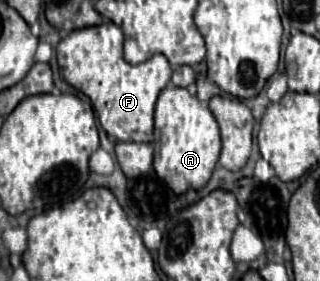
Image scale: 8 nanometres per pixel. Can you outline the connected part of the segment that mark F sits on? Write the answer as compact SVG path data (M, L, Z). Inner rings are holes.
M102 23L72 31L58 43L56 57L64 79L90 97L100 125L110 139L146 143L154 139L154 105L160 91L170 83L172 69L164 55L154 55L138 65L126 63L122 43L122 29L114 23Z

